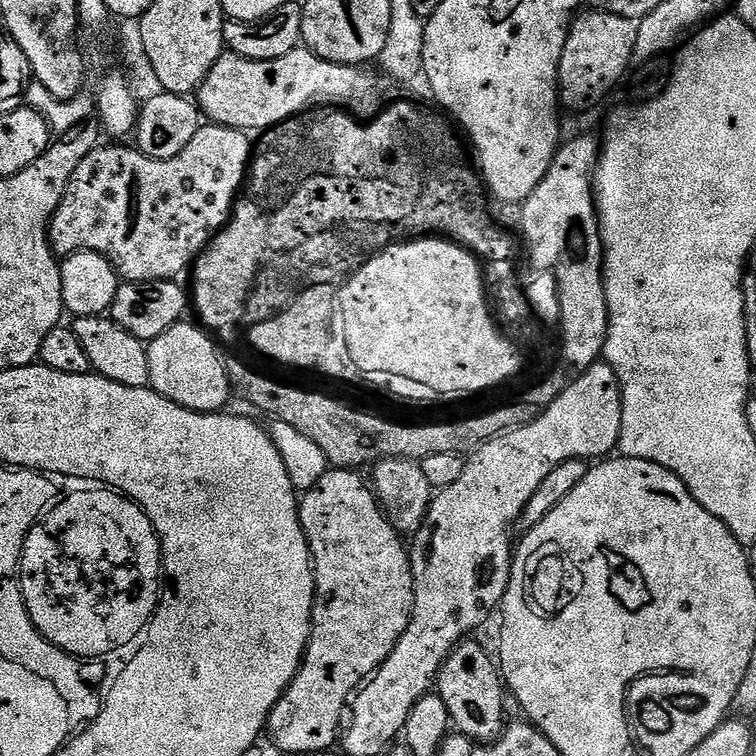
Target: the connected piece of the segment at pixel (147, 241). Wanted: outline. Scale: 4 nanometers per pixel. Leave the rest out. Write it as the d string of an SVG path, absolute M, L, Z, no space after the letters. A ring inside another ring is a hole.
M208 122L200 127L198 134L194 134L194 138L190 138L190 146L186 146L186 150L182 150L182 154L178 154L169 160L150 158L132 146L129 146L129 148L107 148L107 146L96 148L90 154L86 154L86 158L82 158L82 166L78 166L78 170L74 170L64 200L58 206L52 224L48 227L48 240L52 243L52 251L60 258L75 252L97 252L102 254L114 265L121 281L124 282L176 280L179 277L179 272L187 273L191 269L196 257L204 251L206 245L212 241L212 237L228 223L228 217L232 215L237 195L246 183L250 157L254 151L250 140L248 144L248 136L247 131L239 128L227 128L221 124Z

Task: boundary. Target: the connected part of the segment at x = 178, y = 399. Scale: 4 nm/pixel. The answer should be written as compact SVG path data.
M181 322L170 326L166 334L154 338L147 345L150 358L150 387L153 392L162 394L169 404L189 408L192 412L219 412L230 397L228 375L224 369L224 356L219 352L217 341L203 327L195 323Z

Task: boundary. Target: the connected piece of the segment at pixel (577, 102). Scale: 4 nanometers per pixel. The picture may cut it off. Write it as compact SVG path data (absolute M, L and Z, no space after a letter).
M599 10L586 12L573 19L560 59L558 91L565 109L594 107L624 75L624 79L629 75L634 64L637 21Z

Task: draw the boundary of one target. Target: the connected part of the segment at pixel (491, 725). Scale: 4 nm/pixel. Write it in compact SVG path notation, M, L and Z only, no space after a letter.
M468 638L456 645L452 653L446 658L446 662L440 667L440 675L436 677L435 691L439 693L442 702L446 704L449 711L451 727L459 735L469 736L477 742L491 742L504 731L506 719L504 720L504 696L506 700L506 689L500 675L497 661L480 644L475 644L475 639Z

